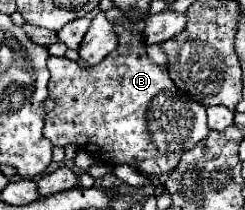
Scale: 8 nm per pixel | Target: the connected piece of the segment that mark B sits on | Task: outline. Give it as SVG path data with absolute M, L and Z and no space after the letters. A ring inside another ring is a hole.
M113 23L113 29L119 37L119 45L97 67L85 69L65 57L49 57L47 67L51 79L47 87L49 99L55 101L55 109L45 115L43 135L57 147L73 143L107 165L127 163L145 175L171 173L177 167L183 151L189 151L189 147L195 147L207 135L209 129L205 107L175 87L175 83L169 79L167 67L159 67L147 57L147 45L141 33L129 31L121 23Z

